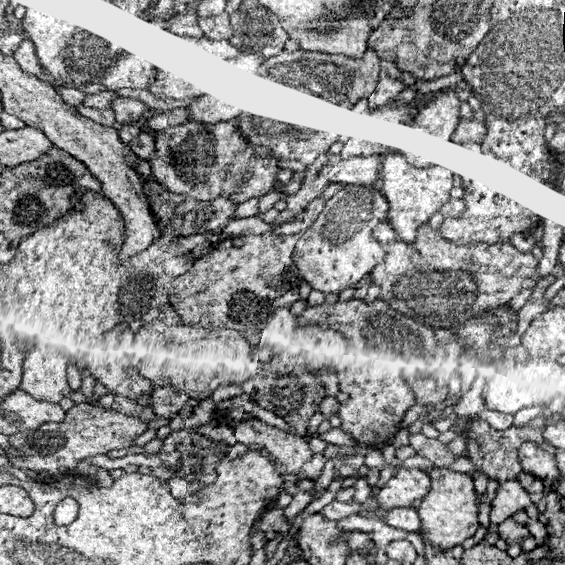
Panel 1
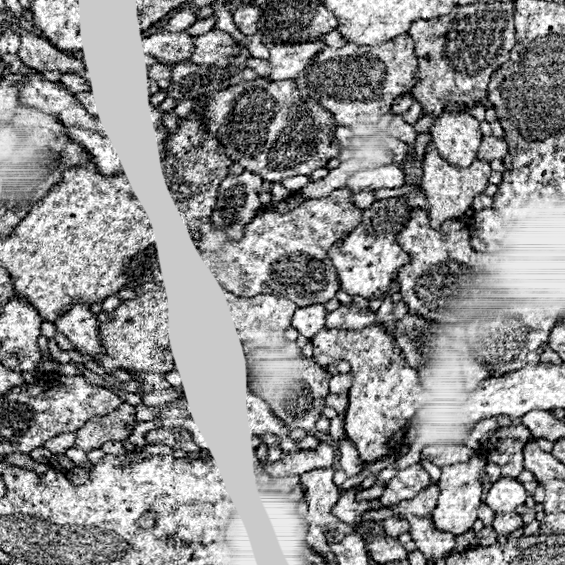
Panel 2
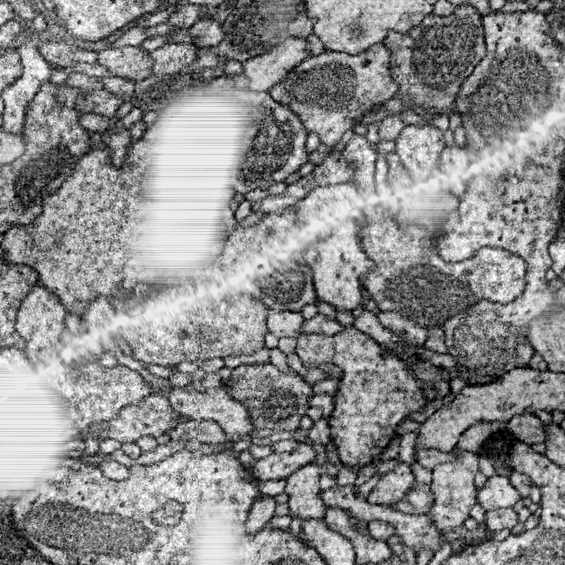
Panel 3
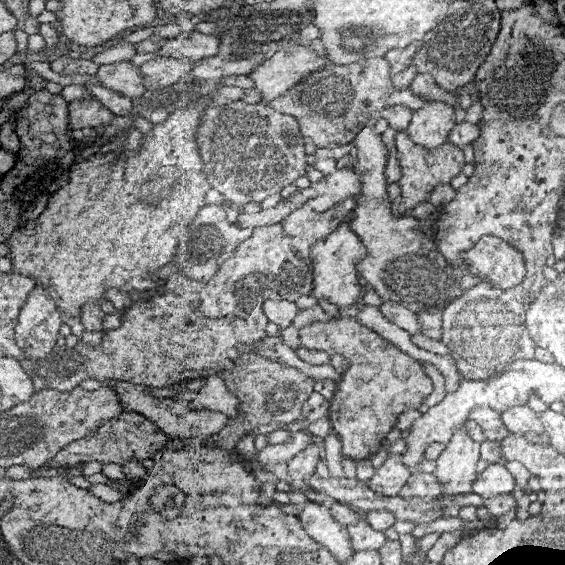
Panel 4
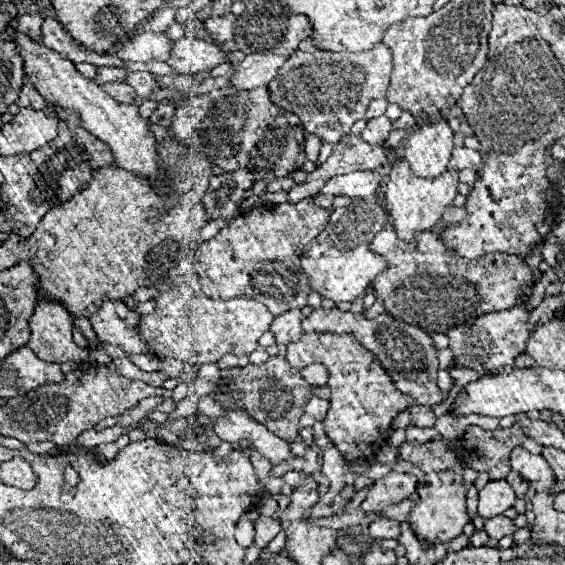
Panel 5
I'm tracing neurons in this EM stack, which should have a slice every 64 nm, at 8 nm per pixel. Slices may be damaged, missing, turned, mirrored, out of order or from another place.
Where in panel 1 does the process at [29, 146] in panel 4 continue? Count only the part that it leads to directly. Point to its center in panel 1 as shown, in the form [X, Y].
[21, 198]

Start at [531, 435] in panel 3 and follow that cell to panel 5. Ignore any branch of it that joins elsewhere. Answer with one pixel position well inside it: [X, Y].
[545, 434]

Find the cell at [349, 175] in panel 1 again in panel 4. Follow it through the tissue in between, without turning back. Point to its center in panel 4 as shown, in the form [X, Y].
[336, 186]

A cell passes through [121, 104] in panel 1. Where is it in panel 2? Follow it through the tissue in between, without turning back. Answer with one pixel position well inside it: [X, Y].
[161, 73]

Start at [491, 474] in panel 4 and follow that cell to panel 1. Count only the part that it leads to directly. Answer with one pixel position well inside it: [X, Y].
[510, 498]

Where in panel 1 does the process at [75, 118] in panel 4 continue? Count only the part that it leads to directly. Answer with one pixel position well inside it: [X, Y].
[105, 117]

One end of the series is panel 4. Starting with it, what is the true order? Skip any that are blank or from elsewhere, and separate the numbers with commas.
4, 3, 2, 5, 1

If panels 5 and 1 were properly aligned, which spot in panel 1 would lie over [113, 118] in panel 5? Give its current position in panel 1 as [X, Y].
[91, 141]

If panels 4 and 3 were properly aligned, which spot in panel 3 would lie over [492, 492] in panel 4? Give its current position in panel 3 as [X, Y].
[491, 503]

